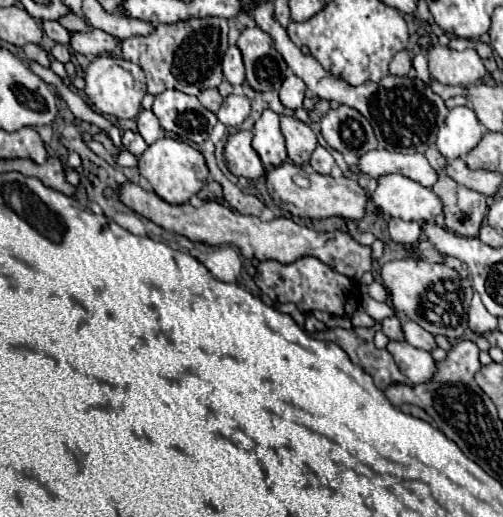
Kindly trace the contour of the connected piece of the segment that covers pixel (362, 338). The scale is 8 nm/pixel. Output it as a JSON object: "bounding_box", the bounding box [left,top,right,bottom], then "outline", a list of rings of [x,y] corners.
{"bounding_box":[313,323,407,389],"outline":[[[379,323],[371,329],[333,327],[313,333],[313,337],[337,343],[355,365],[363,367],[375,379],[375,385],[379,389],[385,389],[391,383],[407,383],[407,377],[397,369],[393,355],[387,349],[377,349],[373,345],[373,335],[377,329]]]}

